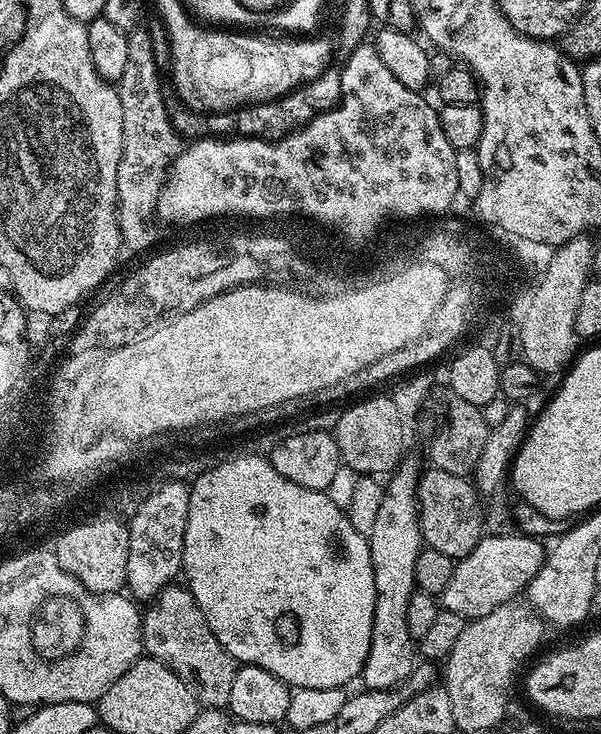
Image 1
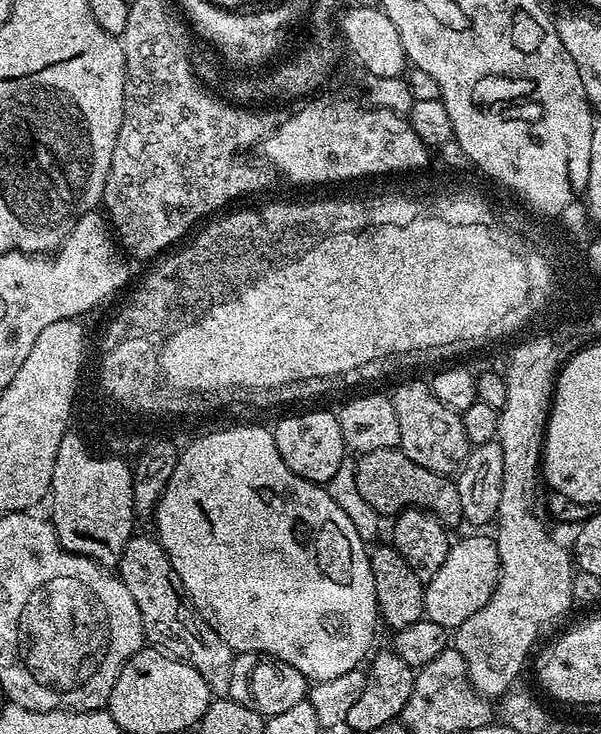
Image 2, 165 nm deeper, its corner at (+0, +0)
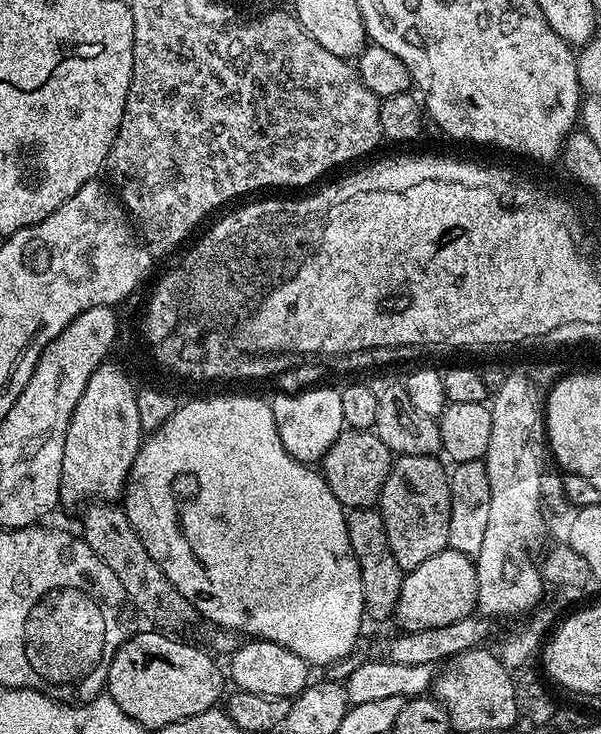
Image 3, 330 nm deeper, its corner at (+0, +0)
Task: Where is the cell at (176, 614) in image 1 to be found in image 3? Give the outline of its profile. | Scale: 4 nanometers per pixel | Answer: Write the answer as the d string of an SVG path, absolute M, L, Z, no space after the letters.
M92 502L83 509L84 512L84 532L82 539L118 574L118 582L122 582L122 590L126 590L128 603L133 609L137 608L144 616L149 616L153 620L153 625L159 626L164 630L172 630L175 624L192 624L198 620L196 607L162 574L158 562L150 558L146 546L138 538L134 526L126 518L123 507L117 506L112 502Z

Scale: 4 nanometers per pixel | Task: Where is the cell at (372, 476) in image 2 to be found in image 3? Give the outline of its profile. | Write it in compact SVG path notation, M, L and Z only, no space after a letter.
M345 427L344 432L338 434L334 446L326 450L322 461L322 475L345 509L371 508L379 501L380 491L392 468L393 459L393 453L376 436L375 431Z

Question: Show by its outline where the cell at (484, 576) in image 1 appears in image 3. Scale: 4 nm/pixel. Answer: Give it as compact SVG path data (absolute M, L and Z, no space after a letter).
M447 547L405 575L402 594L398 594L394 620L401 624L399 627L405 632L446 626L449 622L458 622L458 618L473 615L477 611L477 598L478 574L475 559Z

